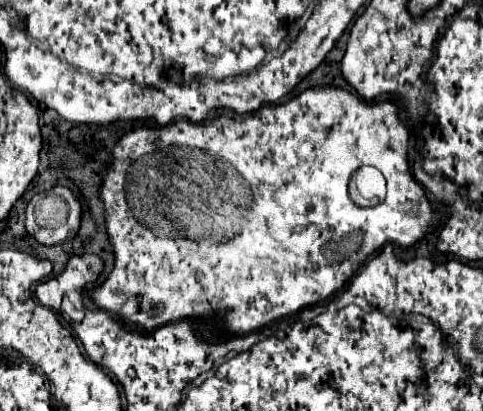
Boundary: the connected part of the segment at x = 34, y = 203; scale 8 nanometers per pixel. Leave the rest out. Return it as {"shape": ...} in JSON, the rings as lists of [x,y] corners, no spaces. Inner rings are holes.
{"shape":[[[54,186],[36,194],[26,208],[26,230],[44,246],[62,244],[80,228],[82,206],[70,188]]]}

